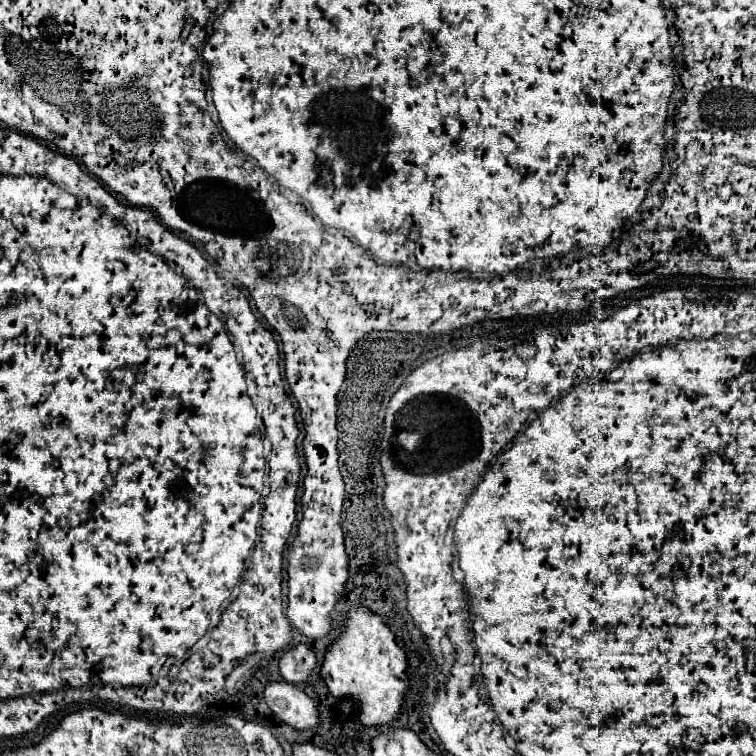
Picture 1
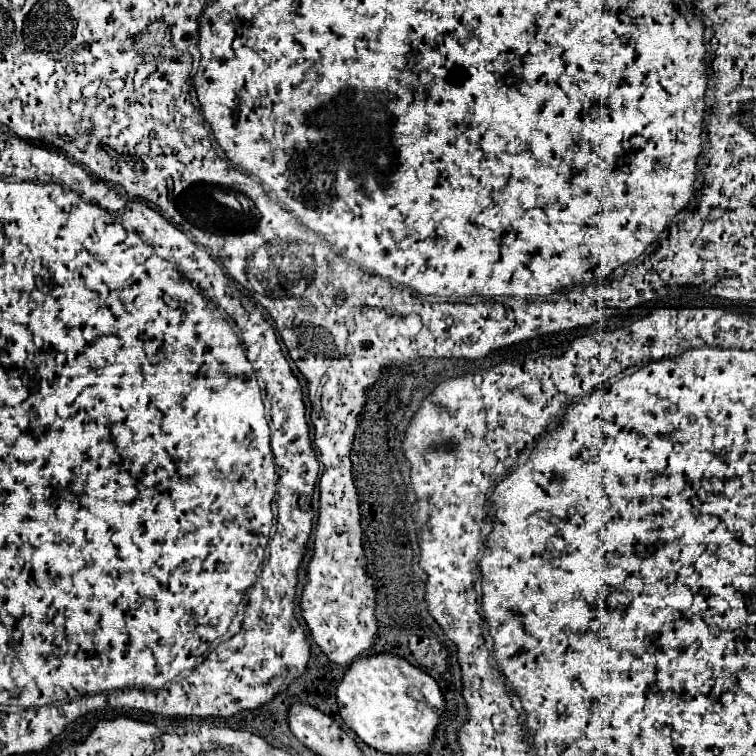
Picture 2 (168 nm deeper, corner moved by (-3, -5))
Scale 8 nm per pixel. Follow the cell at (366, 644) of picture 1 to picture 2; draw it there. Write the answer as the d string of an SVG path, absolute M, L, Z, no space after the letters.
M393 652L371 654L349 664L335 694L343 722L365 744L389 754L415 754L429 750L433 730L445 708L437 682L419 666L413 666Z

